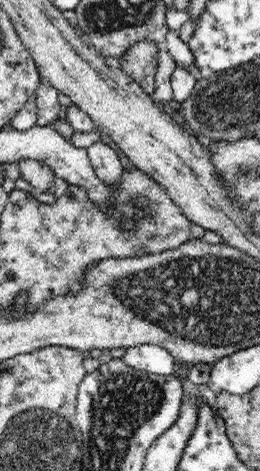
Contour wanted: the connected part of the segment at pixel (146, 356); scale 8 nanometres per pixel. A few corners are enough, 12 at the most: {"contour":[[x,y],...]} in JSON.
{"contour":[[158,345],[127,348],[136,370],[170,376],[175,358]]}

